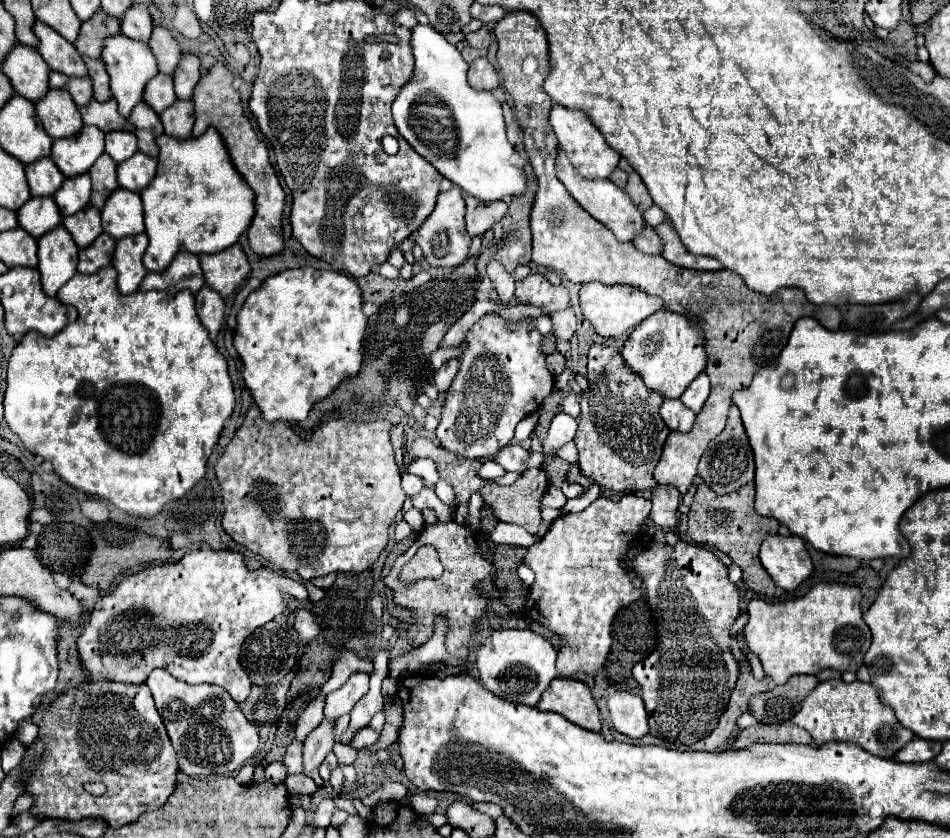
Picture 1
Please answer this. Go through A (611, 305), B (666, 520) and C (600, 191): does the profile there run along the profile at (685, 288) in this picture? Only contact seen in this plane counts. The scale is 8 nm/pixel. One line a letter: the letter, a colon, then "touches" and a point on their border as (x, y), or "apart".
A: touches (629, 285)
B: touches (670, 486)
C: touches (583, 207)

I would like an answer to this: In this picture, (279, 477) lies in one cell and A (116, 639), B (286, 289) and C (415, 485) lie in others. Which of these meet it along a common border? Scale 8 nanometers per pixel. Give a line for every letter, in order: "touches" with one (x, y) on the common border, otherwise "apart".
A: touches (272, 567)
B: touches (266, 419)
C: touches (401, 485)

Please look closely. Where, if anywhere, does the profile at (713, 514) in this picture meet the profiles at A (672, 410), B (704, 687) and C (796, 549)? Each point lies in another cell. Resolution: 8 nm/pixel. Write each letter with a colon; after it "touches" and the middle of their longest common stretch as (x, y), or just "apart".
A: apart
B: touches (702, 545)
C: touches (763, 565)

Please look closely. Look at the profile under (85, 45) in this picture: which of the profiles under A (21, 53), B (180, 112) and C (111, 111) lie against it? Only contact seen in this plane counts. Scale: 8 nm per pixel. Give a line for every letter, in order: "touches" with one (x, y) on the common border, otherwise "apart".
A: apart
B: apart
C: apart

